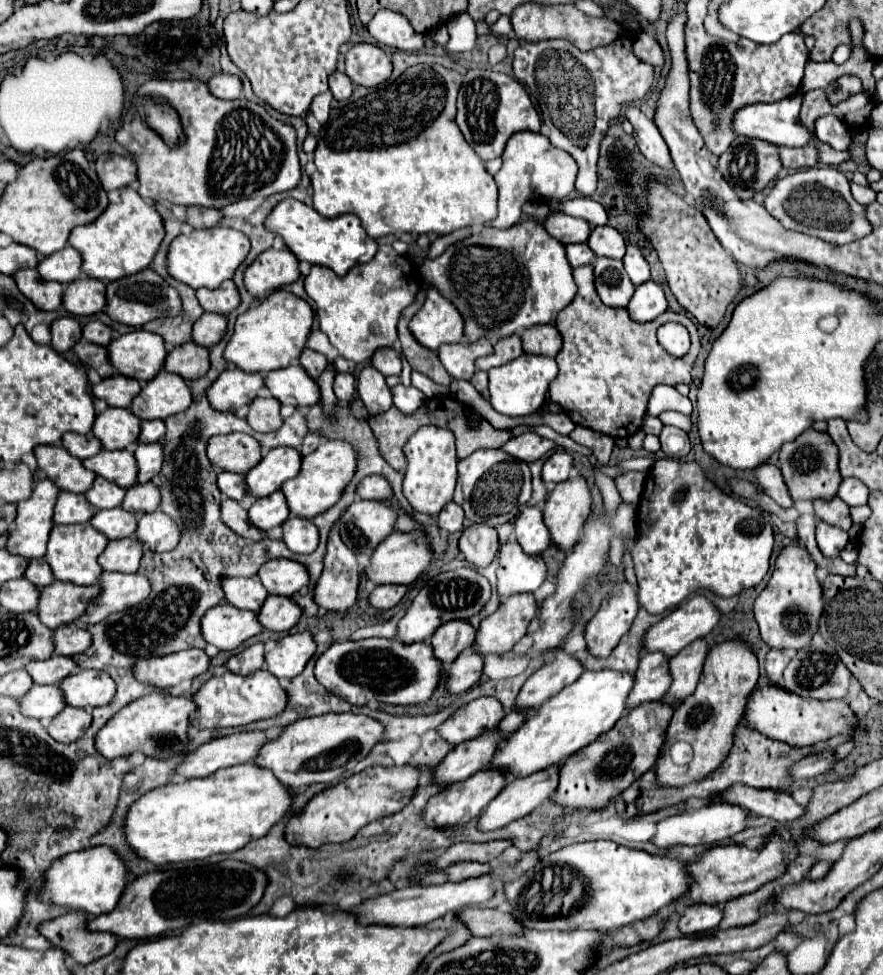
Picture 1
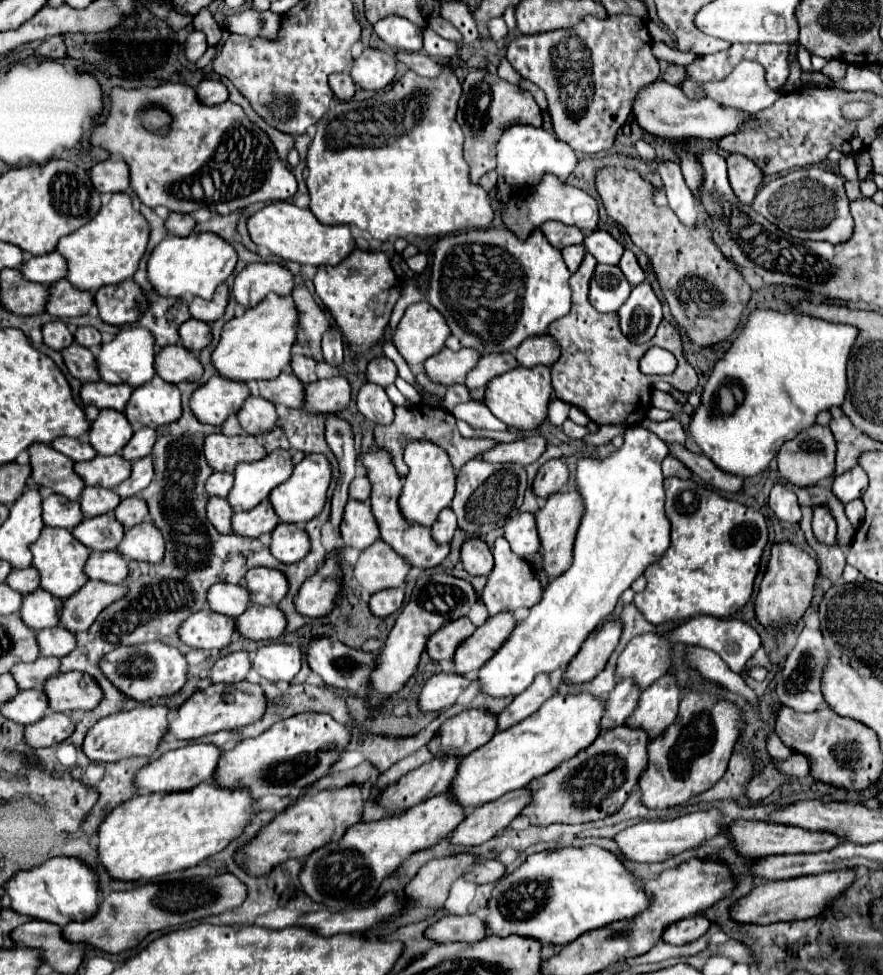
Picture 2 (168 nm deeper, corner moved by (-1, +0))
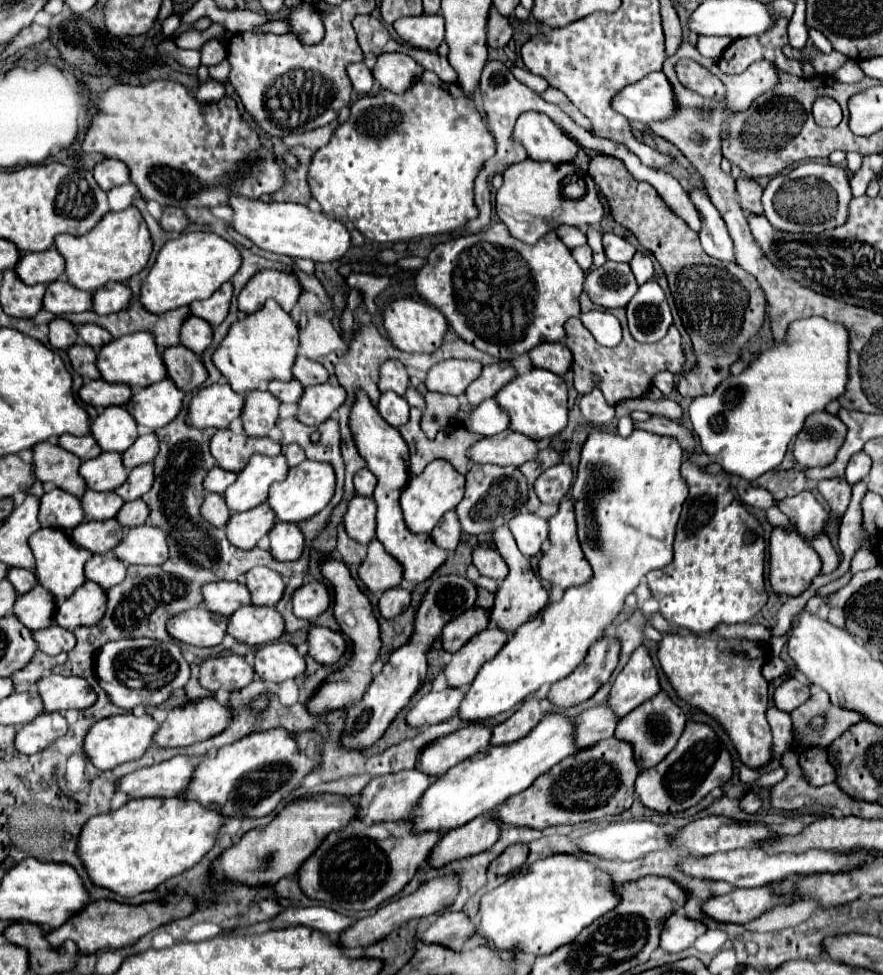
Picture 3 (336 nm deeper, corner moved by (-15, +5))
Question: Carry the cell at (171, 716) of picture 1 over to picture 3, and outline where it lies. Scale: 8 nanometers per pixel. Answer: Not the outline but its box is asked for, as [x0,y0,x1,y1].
[84,713,160,771]

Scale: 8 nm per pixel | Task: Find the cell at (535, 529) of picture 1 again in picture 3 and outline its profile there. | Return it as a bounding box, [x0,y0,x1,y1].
[510,511,548,557]

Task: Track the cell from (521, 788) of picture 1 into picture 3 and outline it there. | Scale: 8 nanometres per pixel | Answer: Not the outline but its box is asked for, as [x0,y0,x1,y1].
[428,813,500,867]

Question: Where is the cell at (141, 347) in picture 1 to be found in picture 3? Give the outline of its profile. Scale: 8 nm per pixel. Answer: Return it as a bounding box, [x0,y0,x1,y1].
[98,331,166,387]

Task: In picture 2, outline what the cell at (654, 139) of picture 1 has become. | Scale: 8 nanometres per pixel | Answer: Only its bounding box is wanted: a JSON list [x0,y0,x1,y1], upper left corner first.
[658,162,698,228]

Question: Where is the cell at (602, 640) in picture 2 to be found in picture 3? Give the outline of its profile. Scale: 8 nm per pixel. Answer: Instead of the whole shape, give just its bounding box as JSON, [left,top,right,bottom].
[548,639,620,709]

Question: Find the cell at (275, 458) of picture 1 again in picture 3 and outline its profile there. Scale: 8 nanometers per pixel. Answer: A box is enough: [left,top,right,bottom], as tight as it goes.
[226,453,288,513]

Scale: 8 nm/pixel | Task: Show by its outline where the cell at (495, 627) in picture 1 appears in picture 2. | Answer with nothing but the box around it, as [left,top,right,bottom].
[454,614,514,674]

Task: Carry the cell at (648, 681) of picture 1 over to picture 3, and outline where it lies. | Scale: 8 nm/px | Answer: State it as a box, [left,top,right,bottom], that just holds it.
[576,703,620,749]

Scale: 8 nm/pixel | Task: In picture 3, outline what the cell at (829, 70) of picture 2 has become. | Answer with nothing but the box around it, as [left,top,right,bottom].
[784,45,848,75]

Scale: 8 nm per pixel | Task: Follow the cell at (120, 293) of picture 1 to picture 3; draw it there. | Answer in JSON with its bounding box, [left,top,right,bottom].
[94,281,132,315]

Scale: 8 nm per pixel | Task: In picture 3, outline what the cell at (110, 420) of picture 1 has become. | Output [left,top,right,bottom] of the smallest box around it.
[92,407,138,453]

